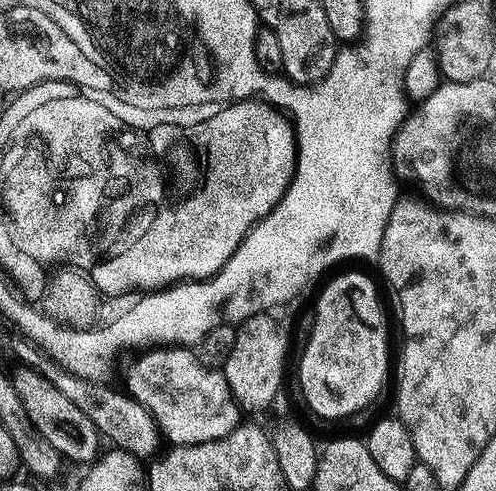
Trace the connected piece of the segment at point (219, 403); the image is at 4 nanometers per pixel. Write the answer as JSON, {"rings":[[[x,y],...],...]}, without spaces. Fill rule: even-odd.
{"rings":[[[167,345],[140,355],[143,356],[133,360],[127,371],[125,391],[147,408],[168,444],[187,447],[191,443],[217,441],[240,426],[241,408],[231,396],[222,370],[205,366],[194,350]]]}

